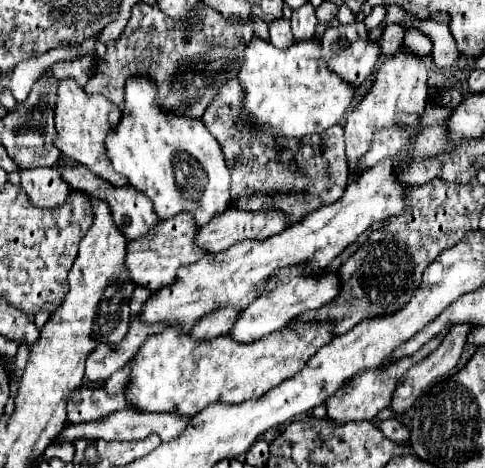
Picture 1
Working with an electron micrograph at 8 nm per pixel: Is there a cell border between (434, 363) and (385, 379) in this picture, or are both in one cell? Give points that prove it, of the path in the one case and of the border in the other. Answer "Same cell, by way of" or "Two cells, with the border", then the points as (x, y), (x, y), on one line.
Two cells, with the border (389, 407), (393, 392), (396, 390), (401, 376), (406, 374), (413, 364), (421, 362), (439, 344)

